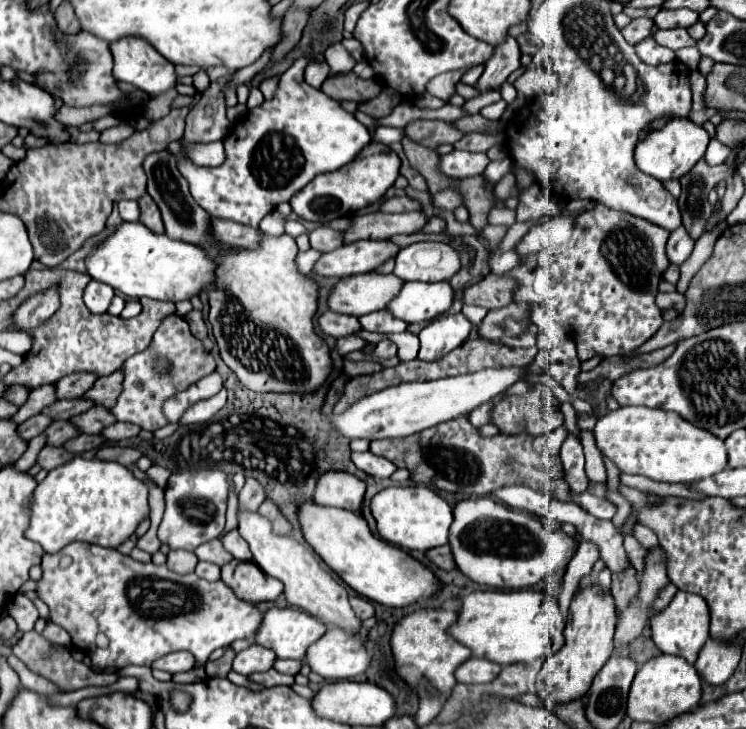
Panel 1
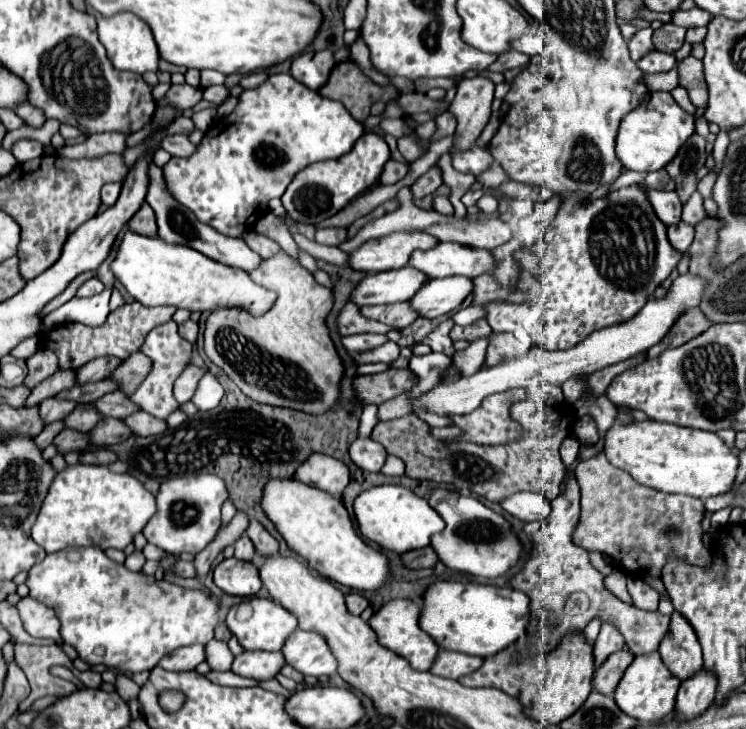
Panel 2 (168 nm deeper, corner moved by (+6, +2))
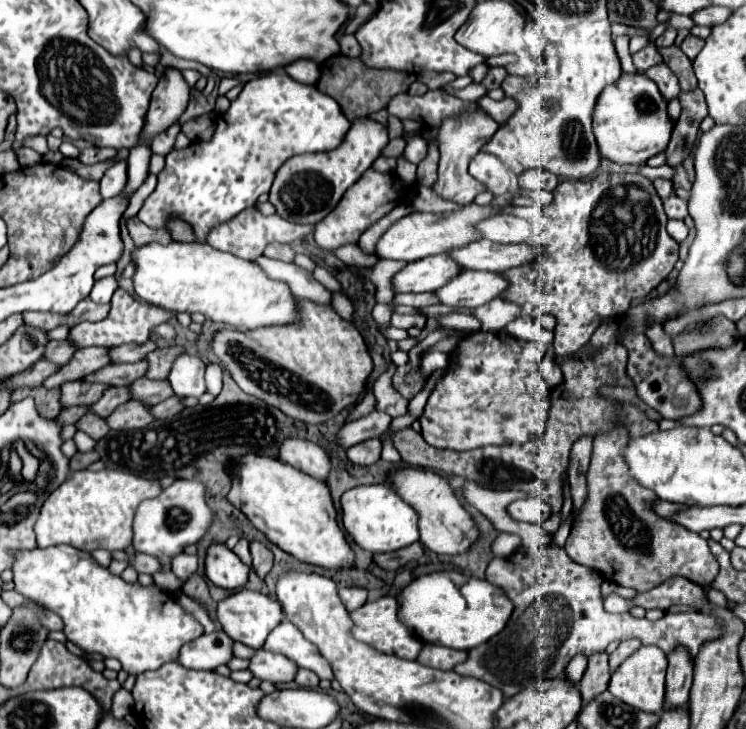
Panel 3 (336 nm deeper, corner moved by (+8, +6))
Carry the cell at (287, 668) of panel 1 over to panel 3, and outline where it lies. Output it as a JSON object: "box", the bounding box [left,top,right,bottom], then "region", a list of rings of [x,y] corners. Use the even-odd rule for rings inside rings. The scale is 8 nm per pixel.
{"box":[294,669,318,687],"region":[[[300,669],[298,673],[296,673],[296,679],[294,679],[300,687],[318,687],[318,675],[316,673],[312,673],[312,671],[308,671],[308,669]]]}

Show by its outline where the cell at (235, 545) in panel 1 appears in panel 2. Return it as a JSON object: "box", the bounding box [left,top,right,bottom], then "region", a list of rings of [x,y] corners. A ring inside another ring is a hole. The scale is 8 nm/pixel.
{"box":[234,535,256,561],"region":[[[242,535],[242,537],[234,543],[234,547],[236,547],[236,553],[234,553],[236,559],[240,559],[240,561],[254,561],[256,551],[254,551],[254,545],[252,545],[252,541],[248,539],[248,535]]]}

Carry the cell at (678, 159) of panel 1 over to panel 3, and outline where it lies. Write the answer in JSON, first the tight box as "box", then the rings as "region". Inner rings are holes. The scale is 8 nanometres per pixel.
{"box":[594,75,674,165],"region":[[[626,75],[606,87],[594,109],[594,135],[600,155],[620,165],[640,165],[650,157],[666,151],[674,131],[674,121],[668,115],[668,103],[658,91],[658,85],[646,75]]]}

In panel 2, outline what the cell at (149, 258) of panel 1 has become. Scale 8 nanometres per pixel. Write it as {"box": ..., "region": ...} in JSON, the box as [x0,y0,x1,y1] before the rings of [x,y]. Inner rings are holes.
{"box":[112,231,276,317],"region":[[[128,231],[112,263],[116,279],[126,291],[146,307],[172,305],[188,311],[214,311],[218,307],[238,307],[258,317],[276,301],[276,293],[254,283],[244,269],[222,265],[192,247],[172,245],[160,237],[144,237]]]}

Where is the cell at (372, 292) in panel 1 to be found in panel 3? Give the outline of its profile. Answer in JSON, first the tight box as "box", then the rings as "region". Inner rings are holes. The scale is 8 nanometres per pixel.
{"box":[392,255,460,293],"region":[[[430,255],[426,259],[418,259],[408,263],[392,277],[394,293],[424,293],[436,291],[446,285],[454,273],[460,273],[460,265],[442,255]]]}

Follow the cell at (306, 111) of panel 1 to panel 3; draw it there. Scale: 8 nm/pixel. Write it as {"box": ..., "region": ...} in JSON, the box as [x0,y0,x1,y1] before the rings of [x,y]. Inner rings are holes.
{"box":[138,71,350,243],"region":[[[284,71],[250,79],[228,111],[218,119],[210,141],[194,141],[186,149],[166,155],[166,167],[158,173],[154,193],[144,201],[138,217],[150,227],[166,227],[170,215],[178,215],[196,231],[200,243],[220,223],[254,207],[262,193],[270,191],[278,167],[302,153],[336,149],[350,129],[342,109],[312,85],[302,85]]]}

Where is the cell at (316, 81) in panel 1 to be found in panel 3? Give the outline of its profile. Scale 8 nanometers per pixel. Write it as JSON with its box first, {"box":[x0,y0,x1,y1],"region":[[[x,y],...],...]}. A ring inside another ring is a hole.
{"box":[284,59,320,85],"region":[[[298,59],[298,61],[290,63],[290,65],[286,65],[284,69],[292,79],[296,79],[300,83],[306,83],[306,85],[316,85],[318,83],[320,65],[316,61],[312,61],[312,59]]]}

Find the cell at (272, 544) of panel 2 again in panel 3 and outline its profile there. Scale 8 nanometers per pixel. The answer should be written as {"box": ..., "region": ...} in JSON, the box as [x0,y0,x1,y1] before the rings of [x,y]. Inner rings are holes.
{"box":[250,539,274,579],"region":[[[254,539],[254,541],[250,541],[250,553],[252,553],[252,567],[254,567],[254,571],[264,579],[266,573],[272,569],[272,559],[274,559],[272,551],[264,543]]]}

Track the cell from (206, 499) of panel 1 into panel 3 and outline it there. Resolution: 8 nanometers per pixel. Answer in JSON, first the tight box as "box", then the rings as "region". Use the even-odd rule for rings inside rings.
{"box":[134,479,214,569],"region":[[[176,479],[158,497],[144,501],[134,519],[134,547],[140,553],[156,555],[166,569],[170,569],[170,559],[186,545],[198,543],[214,521],[214,511],[206,505],[206,487],[200,481]]]}

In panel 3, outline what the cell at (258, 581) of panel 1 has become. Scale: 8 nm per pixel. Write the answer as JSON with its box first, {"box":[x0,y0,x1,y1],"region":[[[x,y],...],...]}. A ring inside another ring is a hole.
{"box":[206,545,250,589],"region":[[[210,545],[206,555],[206,577],[222,589],[242,589],[248,583],[250,567],[226,545]]]}

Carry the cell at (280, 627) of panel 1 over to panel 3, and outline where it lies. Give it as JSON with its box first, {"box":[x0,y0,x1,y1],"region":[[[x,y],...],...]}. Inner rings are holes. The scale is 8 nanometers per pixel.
{"box":[216,589,284,649],"region":[[[242,589],[234,595],[230,595],[228,599],[220,601],[218,603],[218,609],[216,609],[216,615],[218,615],[218,621],[222,625],[222,629],[226,631],[226,635],[232,639],[232,641],[240,641],[252,649],[260,649],[264,647],[264,641],[268,637],[268,633],[282,623],[284,619],[284,613],[282,613],[282,607],[278,601],[258,593],[258,591],[248,591],[248,589]]]}

